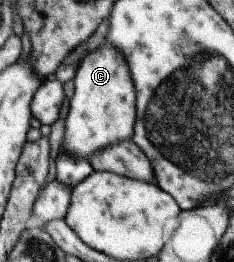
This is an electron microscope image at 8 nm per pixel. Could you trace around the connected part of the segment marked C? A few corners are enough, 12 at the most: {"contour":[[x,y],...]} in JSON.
{"contour":[[90,51],[60,148],[91,158],[132,140],[138,120],[128,59]]}

